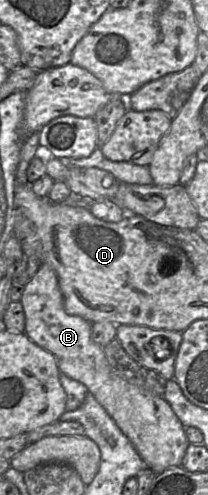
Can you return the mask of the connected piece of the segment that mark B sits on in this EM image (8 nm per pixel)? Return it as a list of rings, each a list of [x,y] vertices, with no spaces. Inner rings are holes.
[[[42,264],[24,286],[20,302],[25,314],[24,333],[54,355],[62,374],[86,386],[130,440],[145,465],[156,474],[181,466],[190,442],[170,404],[163,397],[129,383],[111,369],[103,347],[92,340],[91,323],[66,313],[57,275],[48,264]]]

